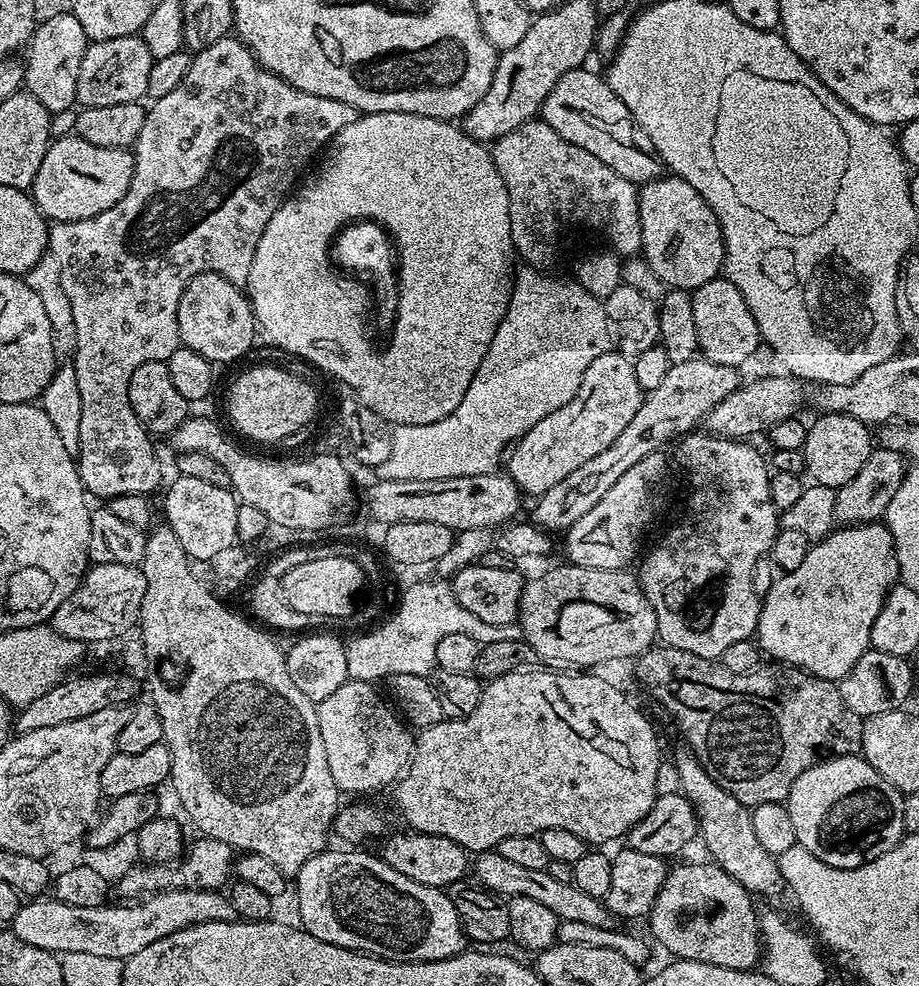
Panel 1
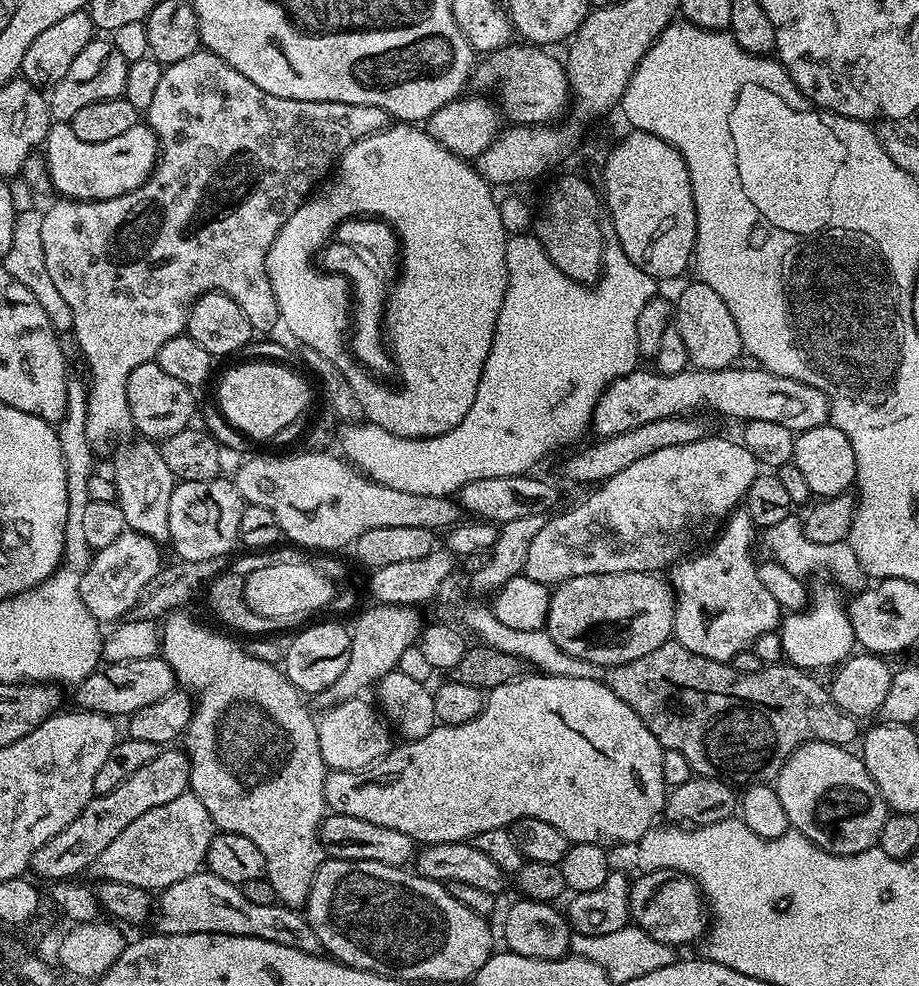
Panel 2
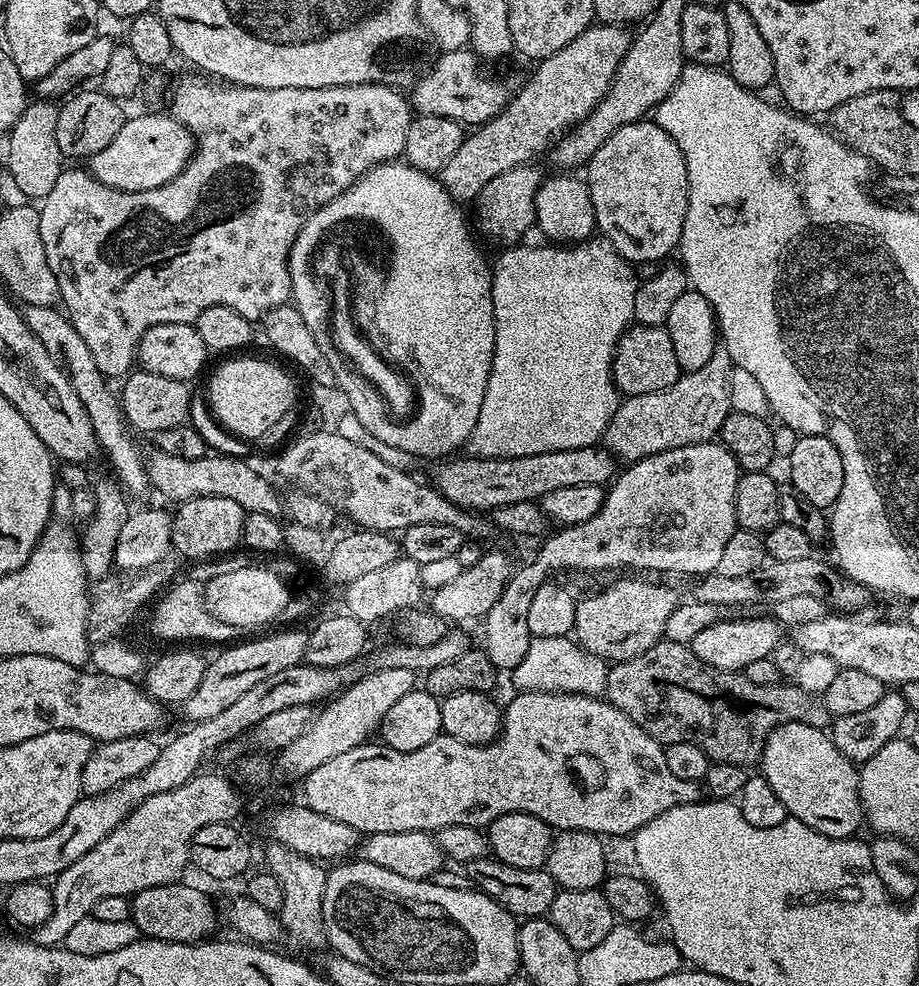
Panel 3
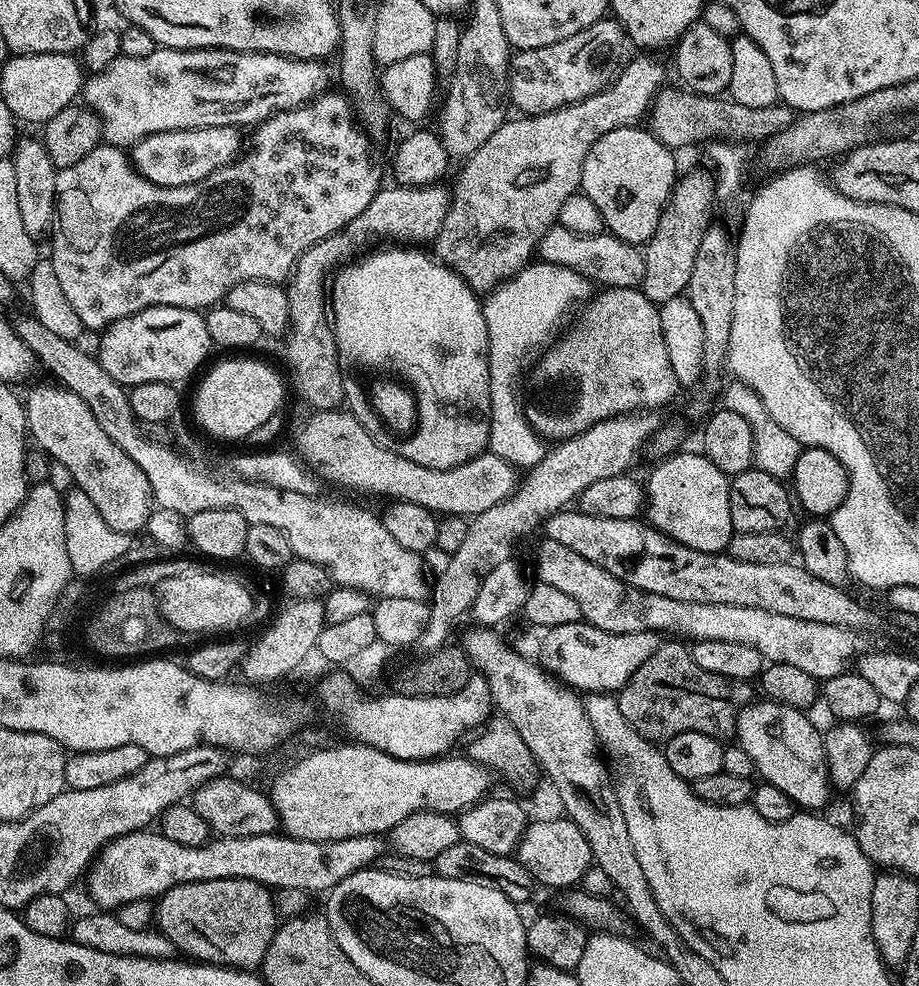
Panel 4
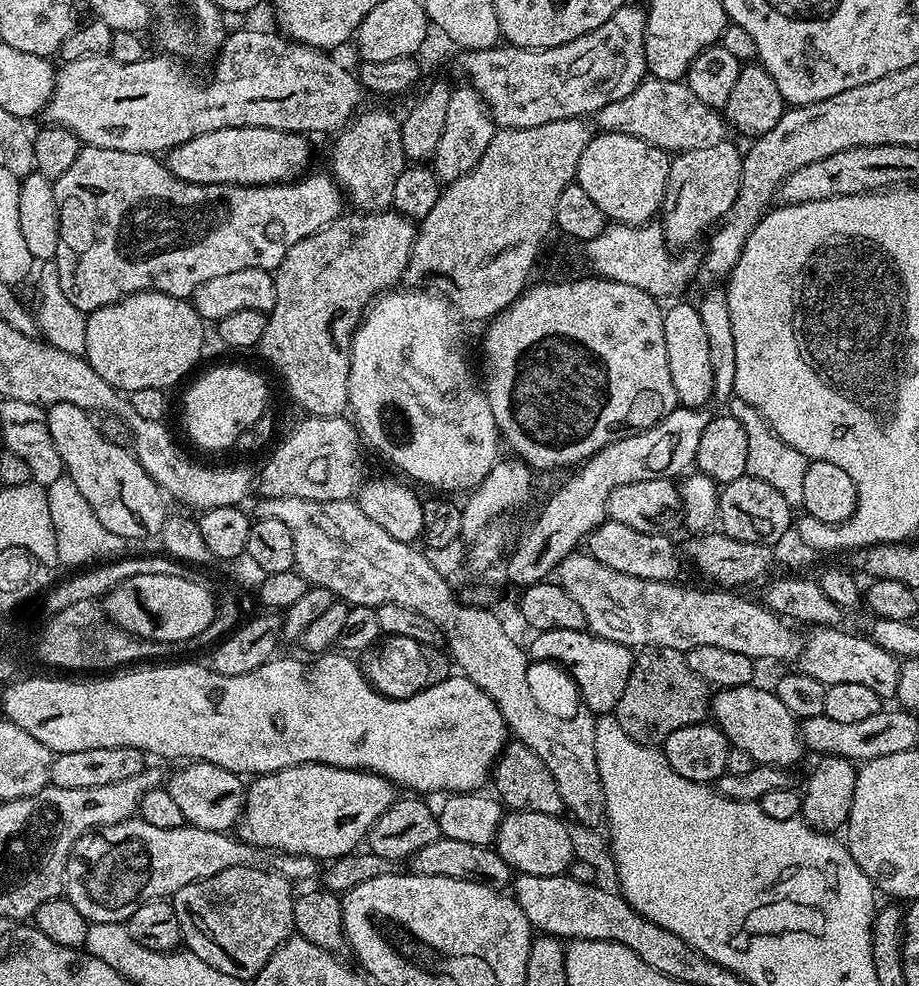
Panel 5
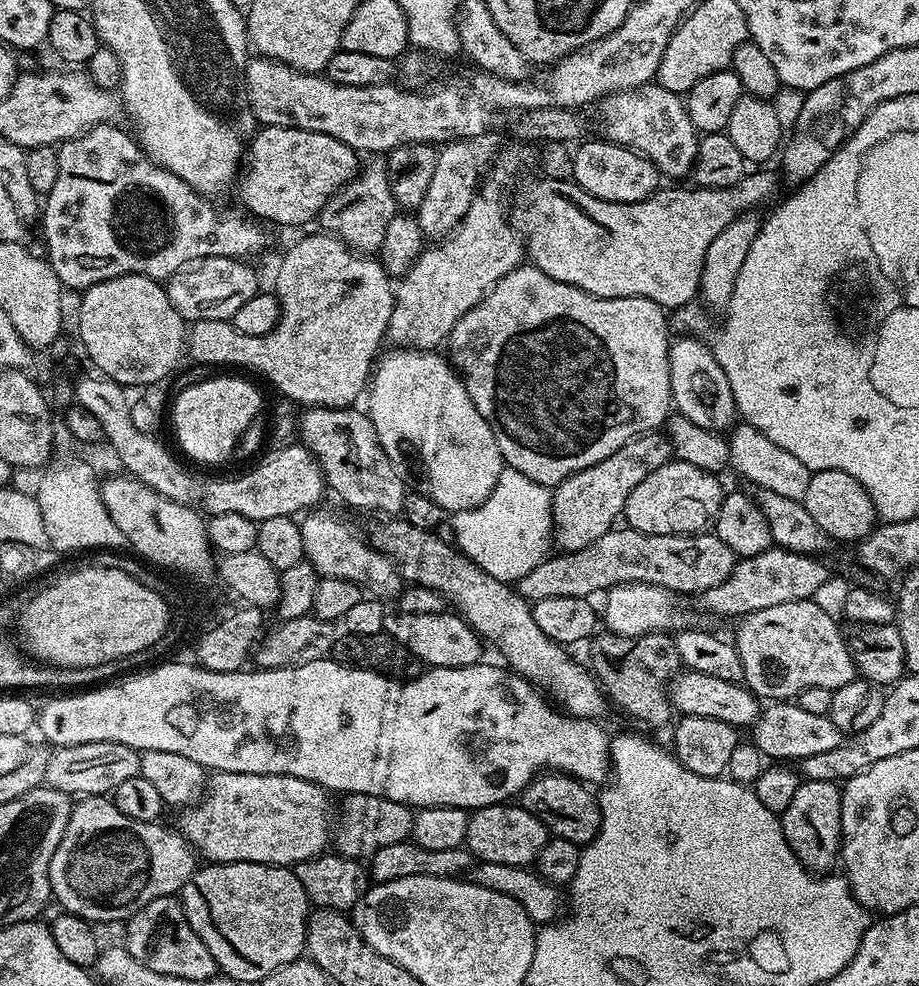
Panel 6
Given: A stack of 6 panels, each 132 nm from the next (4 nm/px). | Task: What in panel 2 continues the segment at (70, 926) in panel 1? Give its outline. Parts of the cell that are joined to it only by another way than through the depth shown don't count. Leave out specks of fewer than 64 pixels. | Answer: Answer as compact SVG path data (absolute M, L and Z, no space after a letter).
M207 870L190 874L182 882L163 889L154 904L155 931L162 936L170 934L234 934L246 938L262 938L266 942L278 942L278 946L294 946L306 954L321 951L318 934L310 926L307 915L295 908L285 908L277 902L270 906L258 906L248 901L239 884L231 884Z

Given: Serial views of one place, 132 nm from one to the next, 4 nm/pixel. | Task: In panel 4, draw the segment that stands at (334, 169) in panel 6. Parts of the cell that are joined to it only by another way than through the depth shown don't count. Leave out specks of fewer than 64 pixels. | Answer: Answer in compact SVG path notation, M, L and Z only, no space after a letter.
M210 126L194 130L170 130L150 134L131 145L130 163L140 175L163 188L202 182L202 178L214 174L214 170L237 159L241 151L238 133L236 128Z

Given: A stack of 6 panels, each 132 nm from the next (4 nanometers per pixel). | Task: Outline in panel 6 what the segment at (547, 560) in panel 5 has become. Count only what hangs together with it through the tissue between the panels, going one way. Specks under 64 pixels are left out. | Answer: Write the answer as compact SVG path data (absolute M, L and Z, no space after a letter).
M663 431L641 432L626 446L614 450L610 458L602 458L593 468L578 470L570 478L557 484L552 493L552 526L559 547L566 552L582 550L590 542L598 542L621 519L630 490L642 482L658 466L666 466L673 459L672 444Z

